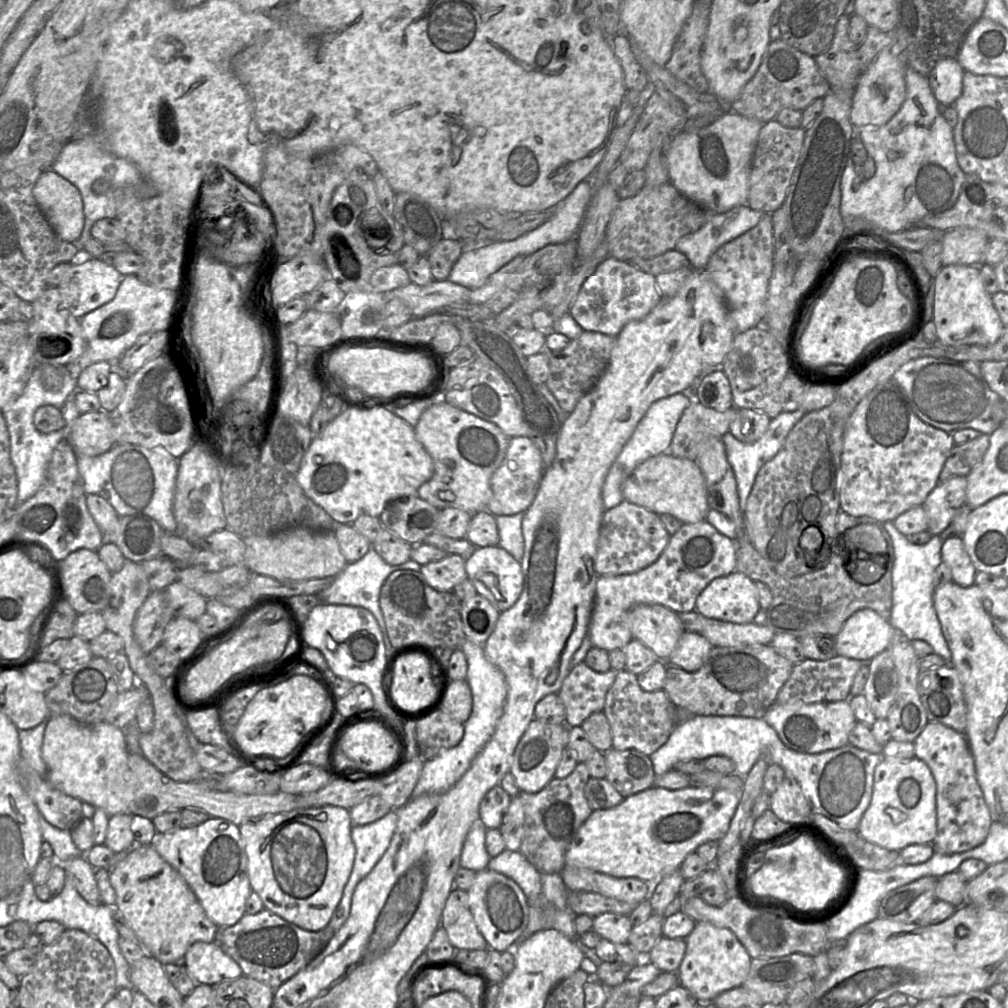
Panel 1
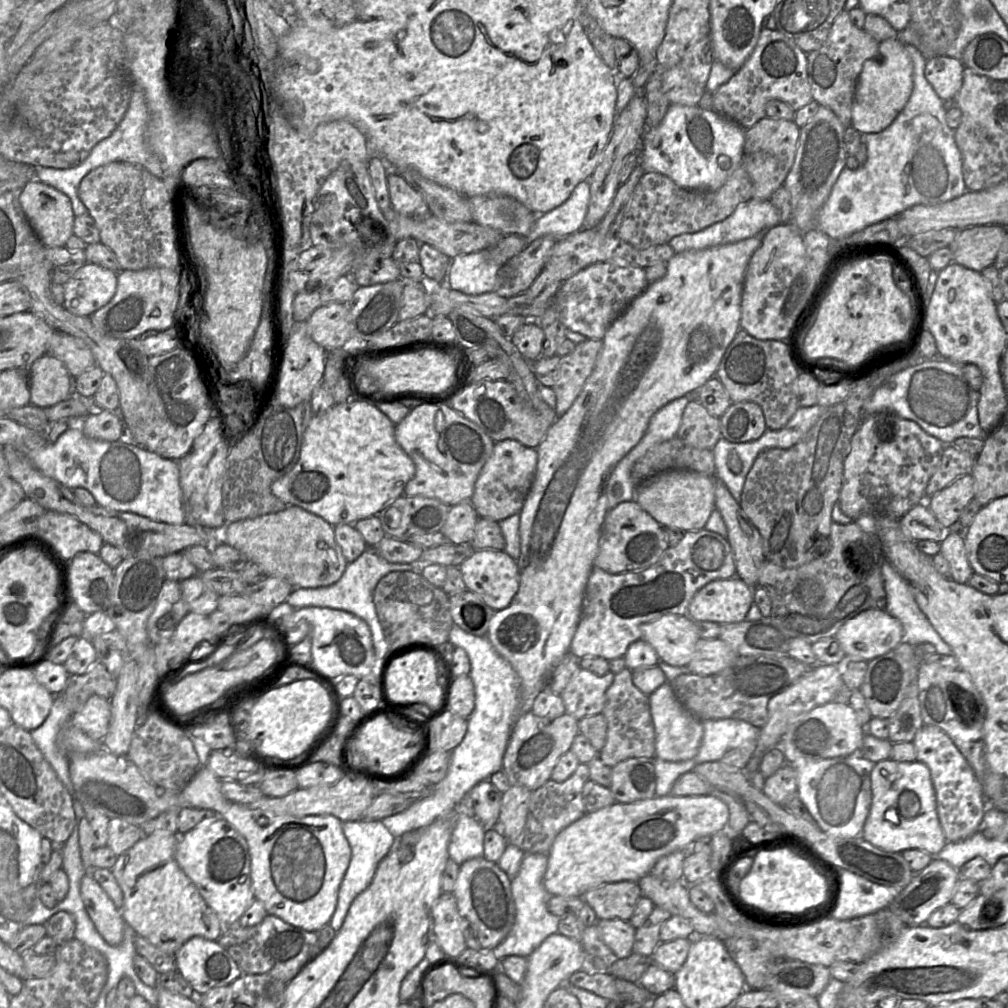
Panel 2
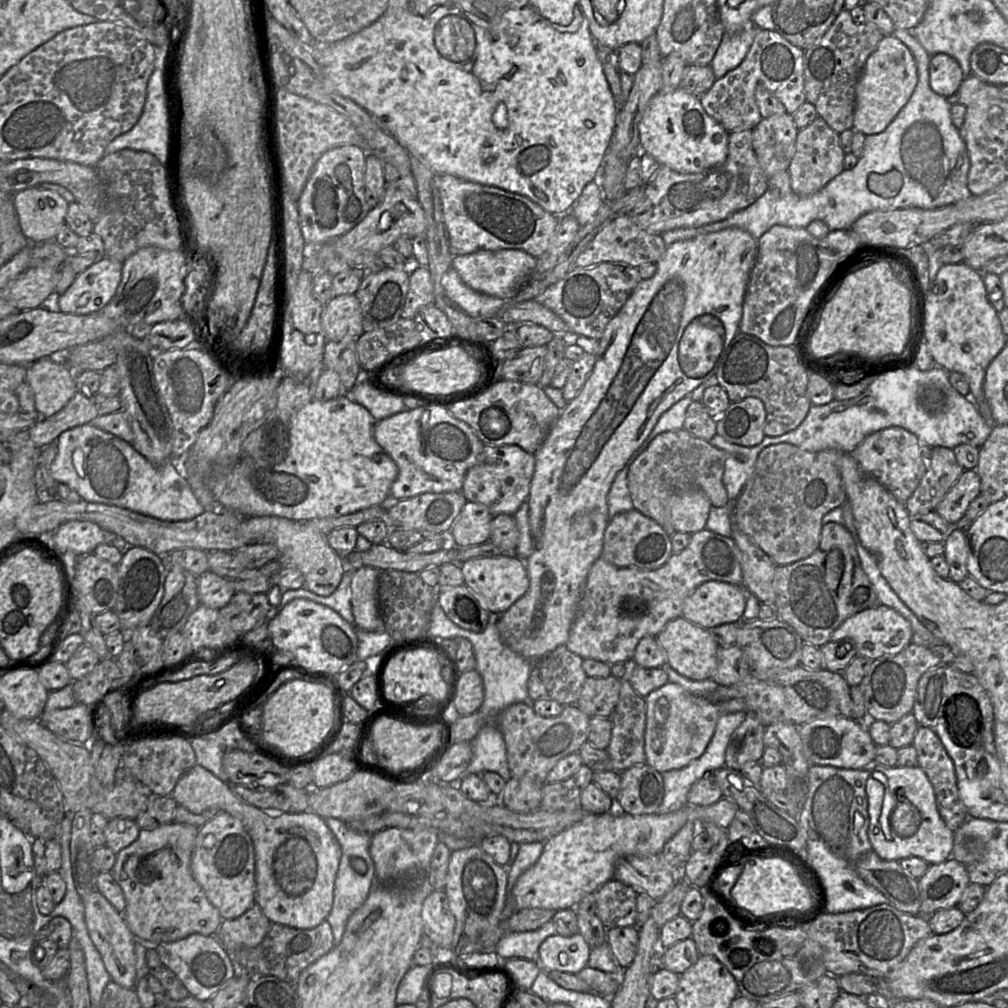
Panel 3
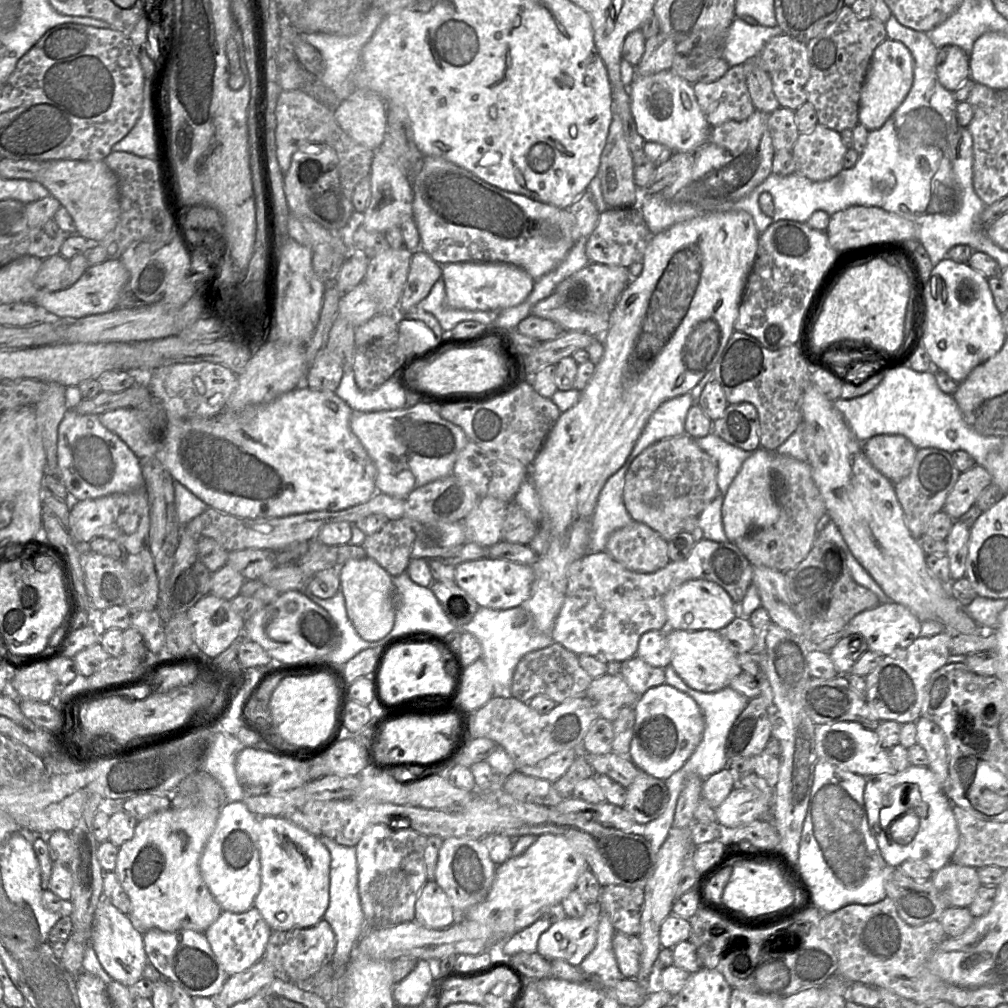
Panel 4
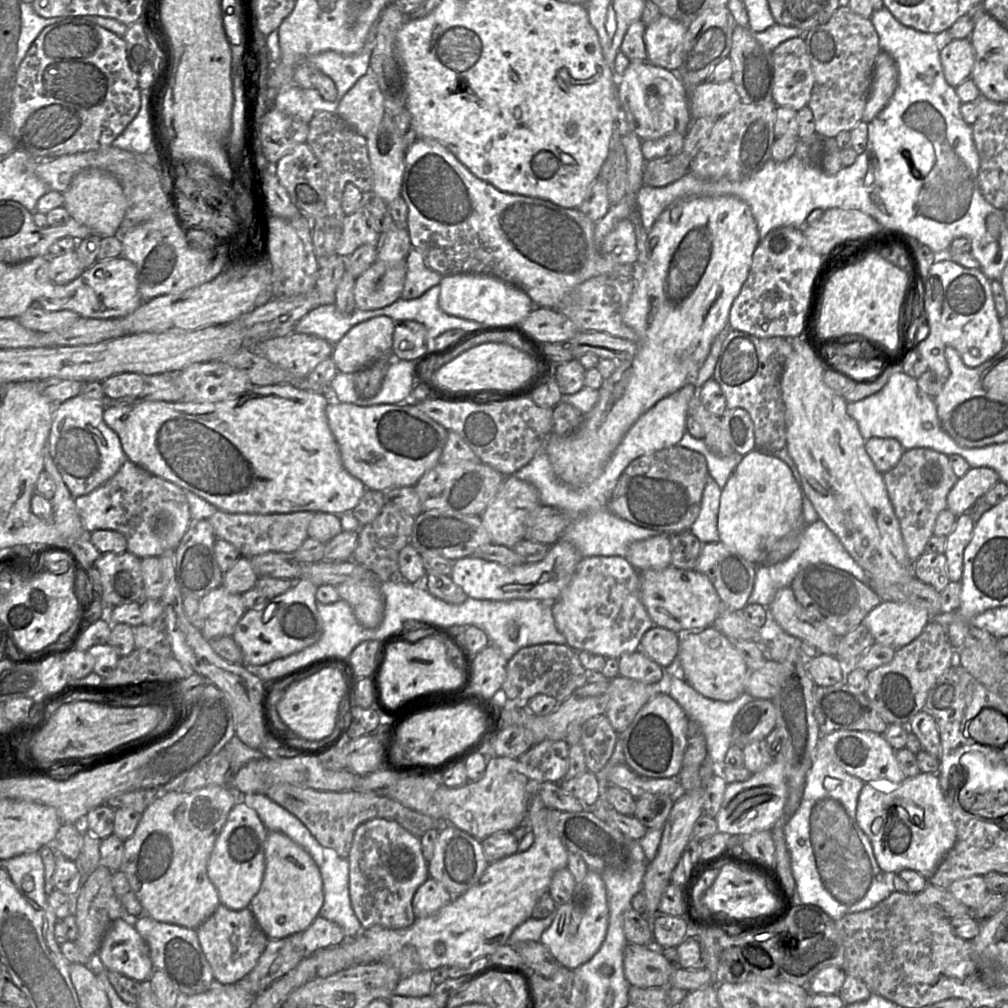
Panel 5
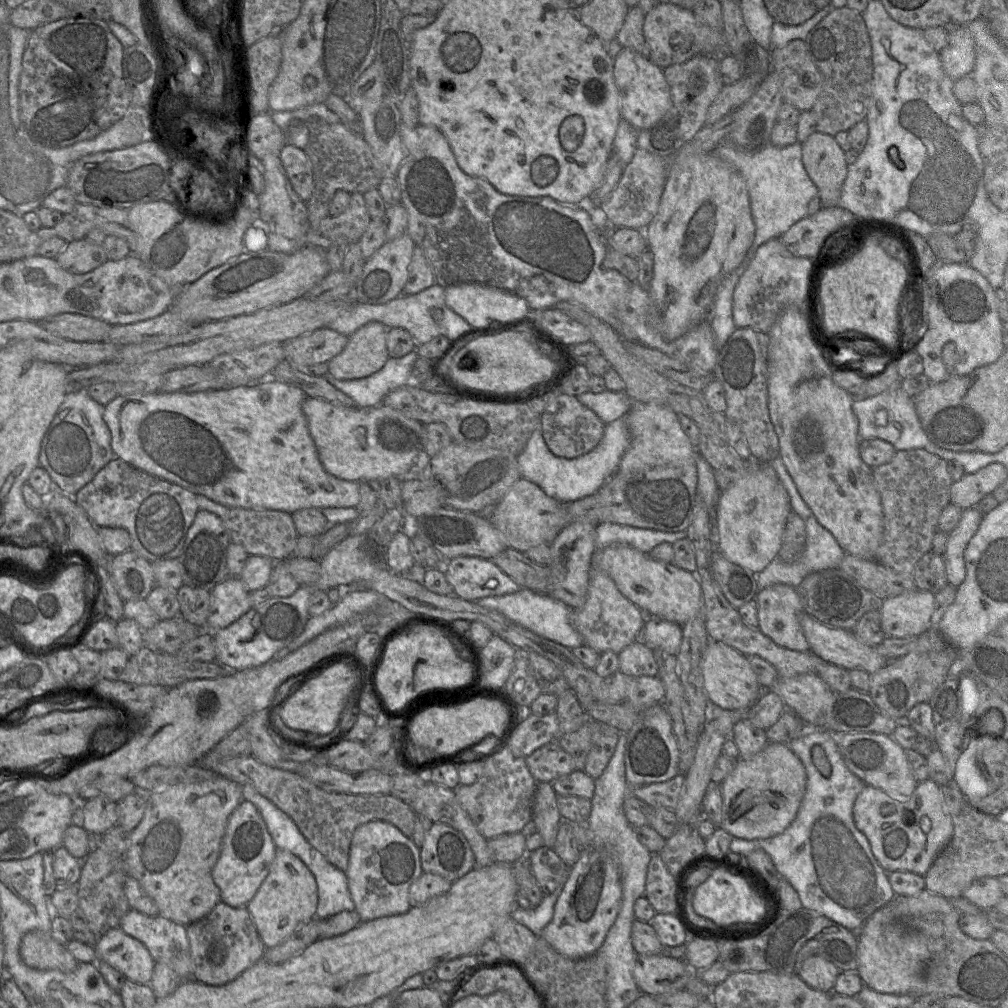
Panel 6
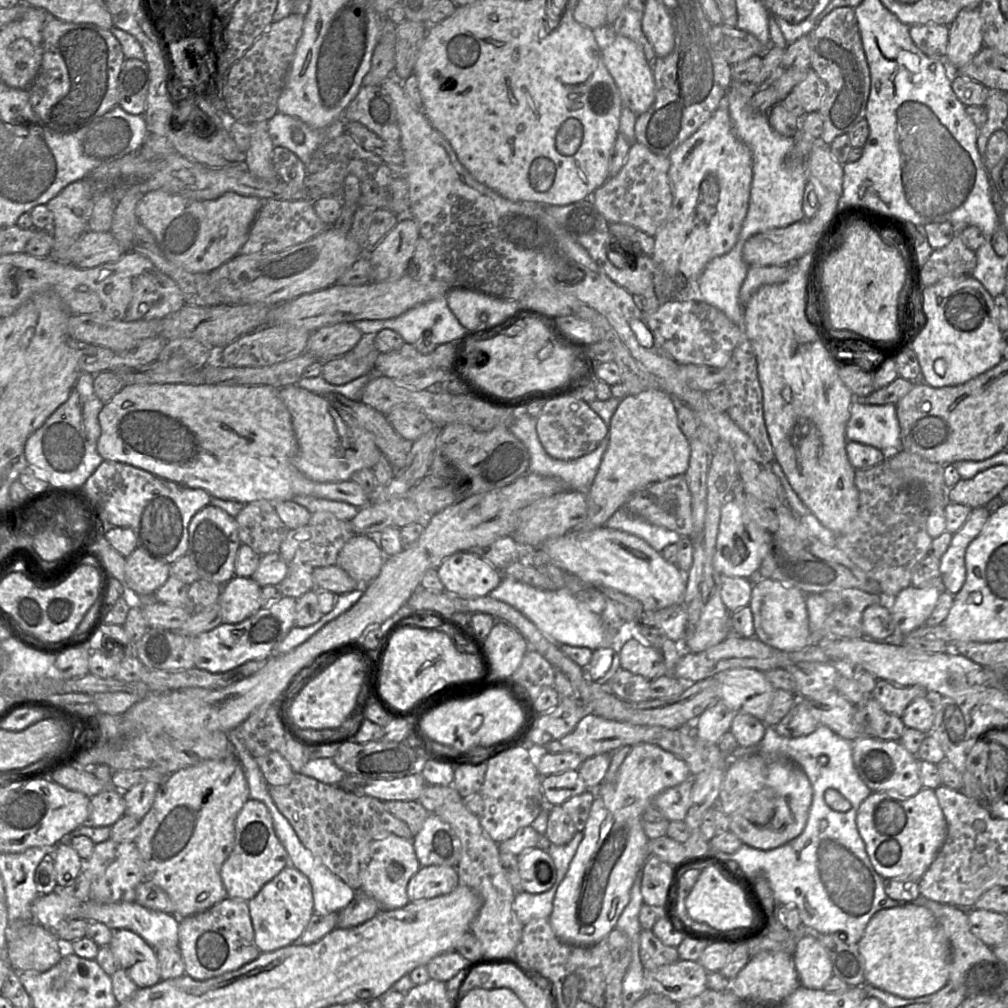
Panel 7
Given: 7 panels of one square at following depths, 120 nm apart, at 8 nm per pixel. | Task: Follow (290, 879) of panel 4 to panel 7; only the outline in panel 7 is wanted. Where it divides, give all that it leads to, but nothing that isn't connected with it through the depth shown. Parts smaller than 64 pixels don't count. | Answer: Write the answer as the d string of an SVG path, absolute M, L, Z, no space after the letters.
M292 865L286 866L247 903L255 943L261 952L274 951L297 942L314 913L309 879Z

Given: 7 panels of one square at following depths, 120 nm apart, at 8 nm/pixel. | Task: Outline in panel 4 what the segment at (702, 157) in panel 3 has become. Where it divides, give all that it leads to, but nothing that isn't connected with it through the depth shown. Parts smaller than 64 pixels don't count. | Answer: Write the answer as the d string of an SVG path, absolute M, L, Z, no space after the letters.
M670 69L635 77L628 87L630 105L637 132L645 141L665 145L674 153L685 153L709 137L713 127L706 120L692 86Z

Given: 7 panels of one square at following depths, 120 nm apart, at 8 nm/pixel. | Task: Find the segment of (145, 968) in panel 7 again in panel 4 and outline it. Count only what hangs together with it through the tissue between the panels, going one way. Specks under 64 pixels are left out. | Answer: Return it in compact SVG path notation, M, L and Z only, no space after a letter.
M102 898L94 912L90 945L93 947L102 968L110 978L127 987L143 978L143 971L148 962L143 947L143 932L126 915Z

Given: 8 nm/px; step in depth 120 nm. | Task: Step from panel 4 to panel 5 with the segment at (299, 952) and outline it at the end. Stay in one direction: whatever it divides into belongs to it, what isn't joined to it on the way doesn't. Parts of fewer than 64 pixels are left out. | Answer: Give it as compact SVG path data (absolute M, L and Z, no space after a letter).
M318 915L308 929L291 936L293 947L299 950L304 958L330 946L344 942L342 928Z

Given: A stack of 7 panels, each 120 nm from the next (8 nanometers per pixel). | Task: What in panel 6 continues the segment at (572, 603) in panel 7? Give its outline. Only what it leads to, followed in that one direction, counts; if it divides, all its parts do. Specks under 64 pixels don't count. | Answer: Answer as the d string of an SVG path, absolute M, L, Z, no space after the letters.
M526 588L501 596L489 596L476 601L480 606L502 613L511 621L531 630L535 634L554 641L566 648L584 645L583 639L570 622L571 609L555 598L533 592Z

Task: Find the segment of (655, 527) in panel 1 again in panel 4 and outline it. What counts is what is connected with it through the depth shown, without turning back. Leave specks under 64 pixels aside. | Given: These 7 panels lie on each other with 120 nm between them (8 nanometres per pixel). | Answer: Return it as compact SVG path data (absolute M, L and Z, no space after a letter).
M636 521L612 532L604 552L635 572L653 573L670 562L668 542L649 526Z

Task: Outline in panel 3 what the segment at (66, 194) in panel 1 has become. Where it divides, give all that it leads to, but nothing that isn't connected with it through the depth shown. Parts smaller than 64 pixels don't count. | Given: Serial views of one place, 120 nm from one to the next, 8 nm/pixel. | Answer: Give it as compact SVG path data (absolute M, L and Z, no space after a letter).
M37 186L12 195L19 224L30 244L55 240L65 224L68 202L56 192Z

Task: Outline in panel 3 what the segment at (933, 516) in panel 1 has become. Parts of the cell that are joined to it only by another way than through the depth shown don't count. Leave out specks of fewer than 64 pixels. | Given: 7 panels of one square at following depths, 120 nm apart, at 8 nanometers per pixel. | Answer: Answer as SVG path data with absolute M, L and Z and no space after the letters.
M965 470L953 484L935 511L950 525L955 525L966 514L969 504L980 495L981 481L976 470Z

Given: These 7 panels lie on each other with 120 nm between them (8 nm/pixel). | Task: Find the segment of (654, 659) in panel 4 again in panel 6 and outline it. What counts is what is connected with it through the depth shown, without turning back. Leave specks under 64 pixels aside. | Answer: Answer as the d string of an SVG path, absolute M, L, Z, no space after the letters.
M647 616L641 639L652 650L660 649L677 656L682 641L682 626L661 618Z

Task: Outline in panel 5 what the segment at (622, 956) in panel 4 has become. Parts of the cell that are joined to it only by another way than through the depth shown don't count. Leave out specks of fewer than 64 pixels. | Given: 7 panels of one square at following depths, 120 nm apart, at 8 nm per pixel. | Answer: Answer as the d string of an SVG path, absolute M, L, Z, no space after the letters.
M628 943L624 951L624 974L631 986L667 987L676 967L654 945Z

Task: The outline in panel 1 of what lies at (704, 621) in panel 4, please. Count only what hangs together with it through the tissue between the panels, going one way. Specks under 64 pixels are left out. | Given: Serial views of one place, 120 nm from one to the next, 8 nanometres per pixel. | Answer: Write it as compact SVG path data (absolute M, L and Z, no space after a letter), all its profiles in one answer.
M737 570L713 579L695 603L702 616L732 623L753 622L759 609L755 582Z

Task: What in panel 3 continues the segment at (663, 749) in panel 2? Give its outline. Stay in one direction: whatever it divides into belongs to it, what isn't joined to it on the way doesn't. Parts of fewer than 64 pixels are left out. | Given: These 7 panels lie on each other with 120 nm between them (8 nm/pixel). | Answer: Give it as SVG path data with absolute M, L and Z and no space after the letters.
M667 682L651 691L644 700L646 704L645 763L659 773L680 769L700 757L709 744L721 715L746 711L746 703L742 698L712 703L672 682Z

